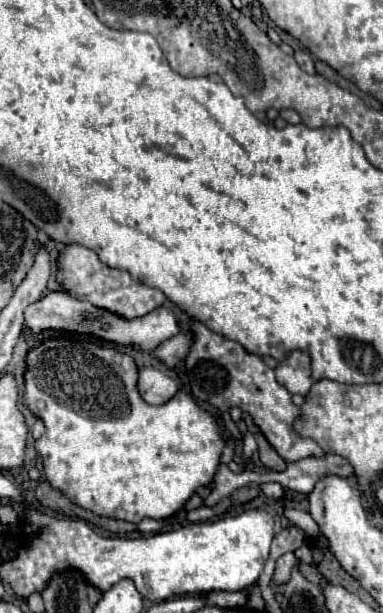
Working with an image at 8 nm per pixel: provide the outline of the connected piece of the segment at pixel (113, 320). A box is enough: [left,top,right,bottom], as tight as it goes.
[23,291,181,351]

